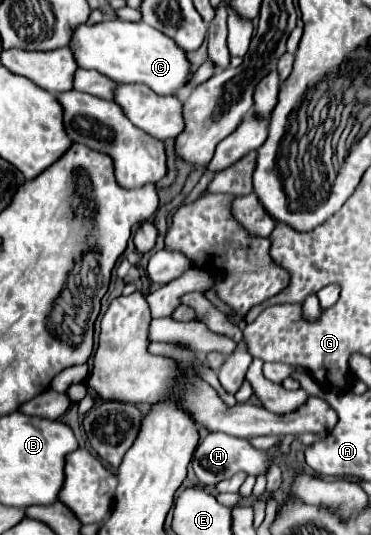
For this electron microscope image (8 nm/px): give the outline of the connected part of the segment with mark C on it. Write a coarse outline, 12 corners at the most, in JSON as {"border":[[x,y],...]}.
{"border":[[145,22],[79,24],[79,68],[175,94],[189,60]]}

